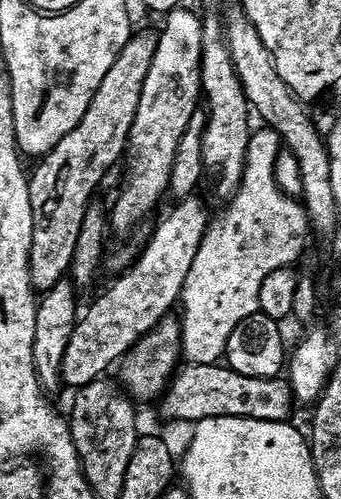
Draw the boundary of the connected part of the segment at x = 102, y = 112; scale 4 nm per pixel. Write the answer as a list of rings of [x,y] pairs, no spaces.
[[[136,30],[125,41],[125,49],[117,53],[117,61],[109,65],[85,117],[53,145],[47,155],[38,160],[35,172],[30,172],[29,205],[33,205],[33,241],[29,245],[29,277],[36,292],[48,291],[57,281],[71,270],[73,249],[77,249],[77,233],[85,217],[85,209],[93,201],[95,190],[103,179],[103,174],[118,159],[124,158],[127,150],[127,138],[137,113],[137,101],[141,101],[141,85],[153,53],[157,49],[158,34],[152,31]]]

